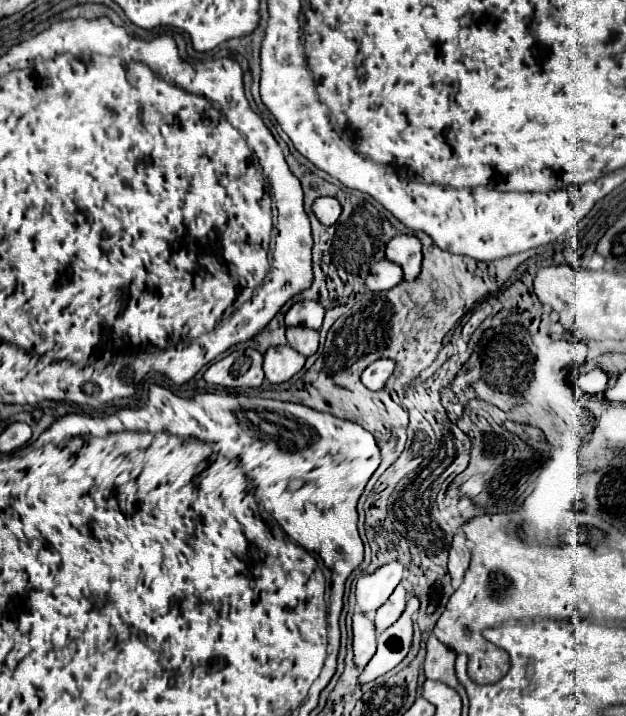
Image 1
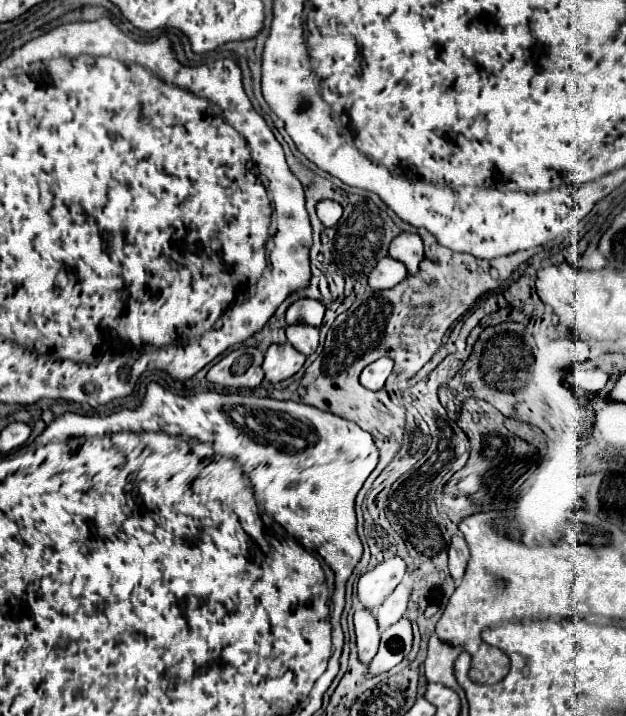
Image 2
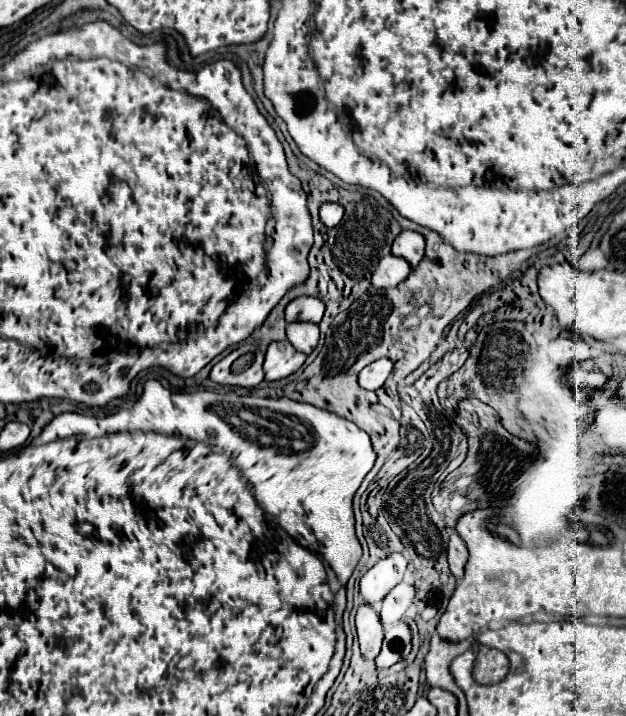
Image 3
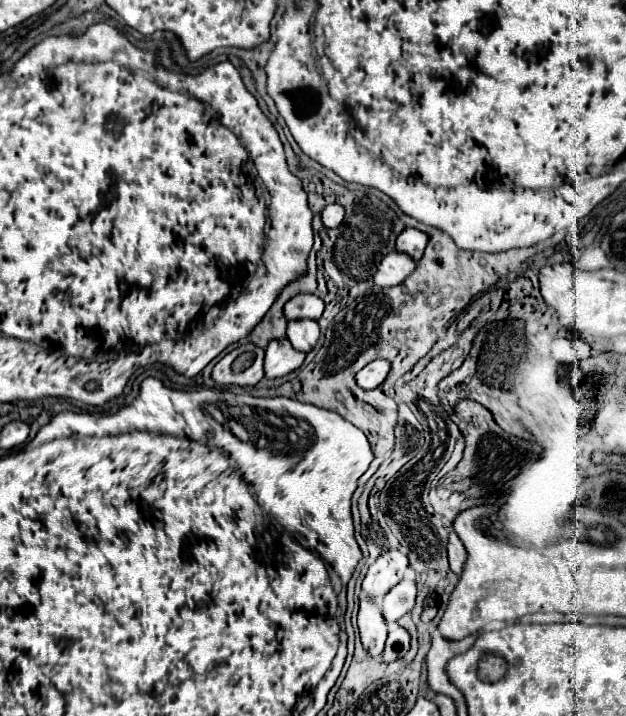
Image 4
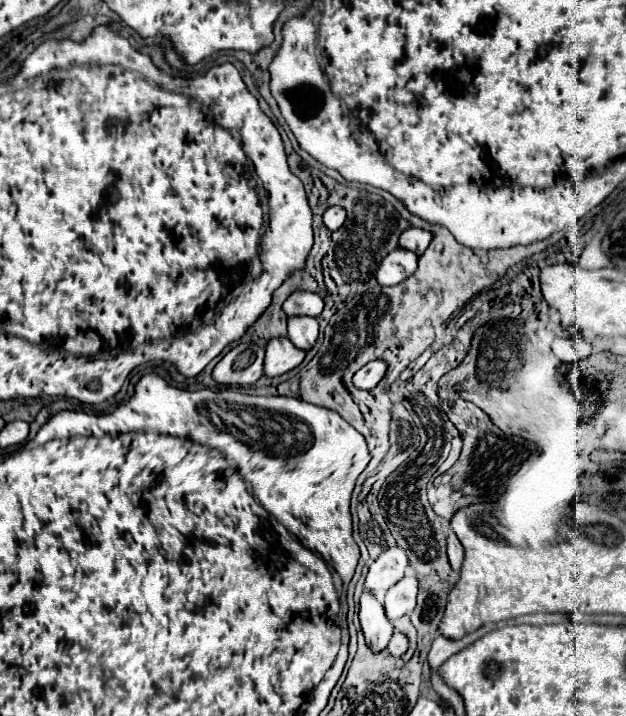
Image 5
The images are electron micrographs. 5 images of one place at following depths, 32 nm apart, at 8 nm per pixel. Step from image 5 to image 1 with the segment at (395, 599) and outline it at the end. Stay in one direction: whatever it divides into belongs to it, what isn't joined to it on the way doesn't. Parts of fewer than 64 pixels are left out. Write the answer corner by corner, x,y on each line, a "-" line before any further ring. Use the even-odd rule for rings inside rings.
398,584
396,590
392,592
392,596
376,610
376,630
384,632
384,628
392,626
400,614
406,608
406,600
408,600
408,586
406,584

